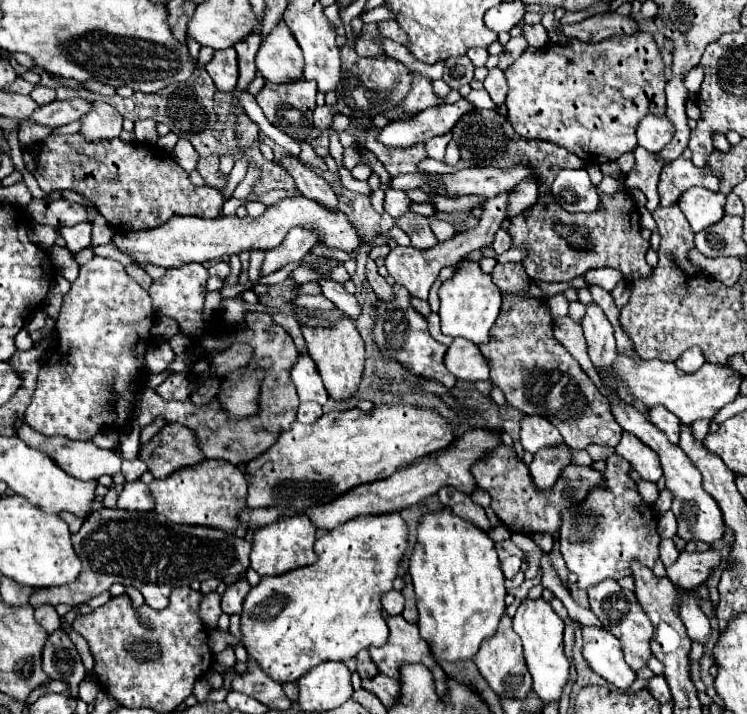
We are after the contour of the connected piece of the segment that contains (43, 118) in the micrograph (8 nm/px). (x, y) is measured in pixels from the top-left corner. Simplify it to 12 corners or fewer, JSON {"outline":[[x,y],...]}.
{"outline":[[83,98],[55,100],[27,120],[57,128],[79,120],[91,102]]}

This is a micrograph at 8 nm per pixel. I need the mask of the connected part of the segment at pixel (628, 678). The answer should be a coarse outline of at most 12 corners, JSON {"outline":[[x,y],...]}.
{"outline":[[581,626],[583,658],[621,690],[635,672],[619,638],[599,626]]}

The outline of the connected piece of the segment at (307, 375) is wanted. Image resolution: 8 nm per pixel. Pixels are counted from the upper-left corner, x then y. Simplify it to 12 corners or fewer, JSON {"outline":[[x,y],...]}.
{"outline":[[299,352],[291,368],[303,402],[327,402],[319,370],[309,354]]}

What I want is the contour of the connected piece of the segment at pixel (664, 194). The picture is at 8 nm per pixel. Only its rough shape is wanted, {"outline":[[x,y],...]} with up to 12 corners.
{"outline":[[680,156],[664,166],[661,206],[677,204],[691,186],[719,192],[713,174]]}

